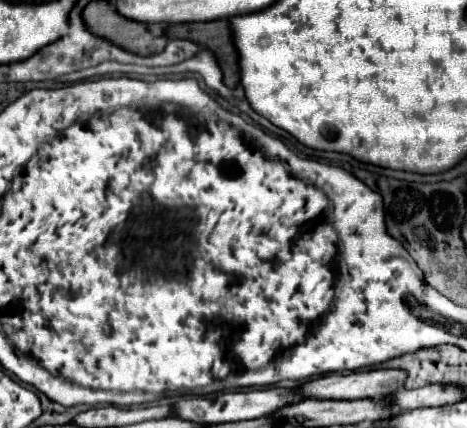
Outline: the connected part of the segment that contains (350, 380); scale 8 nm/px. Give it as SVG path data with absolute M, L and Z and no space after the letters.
M377 368L353 374L333 374L301 386L305 396L331 398L331 400L359 400L383 398L403 390L407 372L399 368Z

